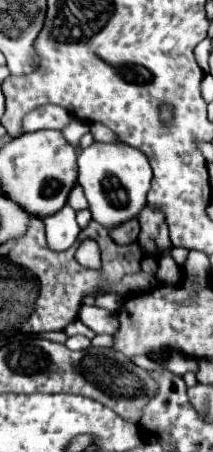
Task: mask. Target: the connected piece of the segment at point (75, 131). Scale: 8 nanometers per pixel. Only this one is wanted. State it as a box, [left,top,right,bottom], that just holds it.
[62,119,88,147]

